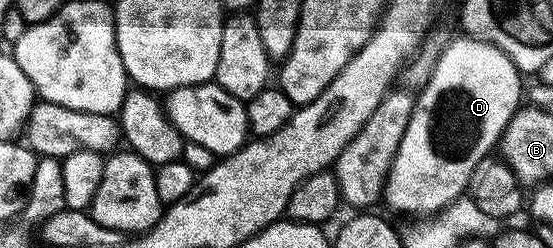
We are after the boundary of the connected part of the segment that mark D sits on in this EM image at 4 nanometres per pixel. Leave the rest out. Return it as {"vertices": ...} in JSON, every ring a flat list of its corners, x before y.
{"vertices":[[470,37,462,38,453,40,448,47,444,46,440,50,439,58,435,61,435,67,431,71,431,76,428,77,426,83,422,84,420,91,423,92,418,92,415,108,413,109,413,117,409,117,409,125,405,129,405,137,401,137,401,145,397,149,393,165,387,173,387,180,381,194,382,202,387,202,387,207,391,211,404,211,407,215,427,215,430,211,439,213,460,198,468,190,471,175,477,169,478,163,496,150,497,144,503,138,503,130,507,128,509,121,515,116,516,111,521,106,521,100,519,100,519,78,521,78,521,72,518,67,513,65,506,53,492,46,491,43,482,43,479,39]]}

